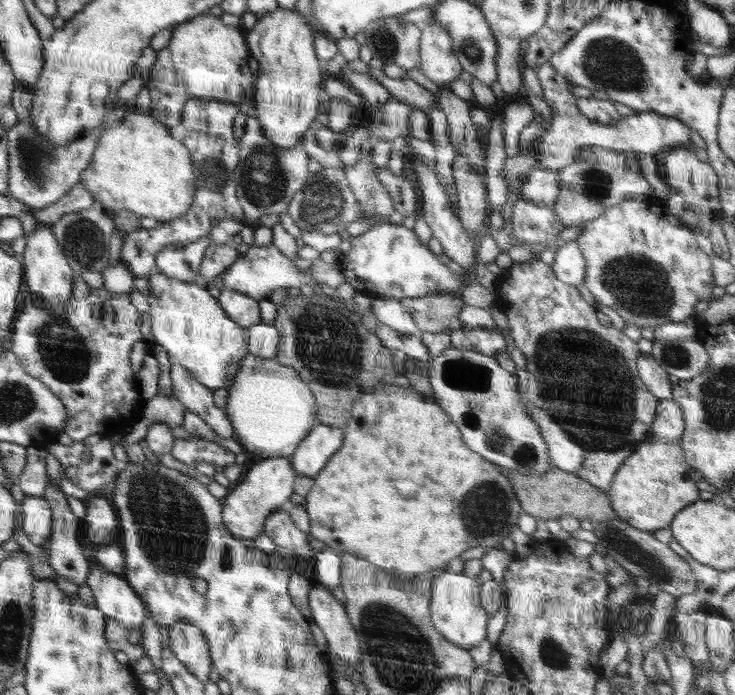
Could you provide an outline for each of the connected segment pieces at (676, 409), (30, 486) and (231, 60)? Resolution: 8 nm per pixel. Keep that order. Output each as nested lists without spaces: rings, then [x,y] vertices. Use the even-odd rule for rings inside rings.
[[[672,398],[659,399],[656,416],[652,422],[650,434],[655,440],[672,443],[683,436],[685,422],[680,405]]]
[[[26,447],[26,464],[22,474],[16,479],[25,496],[42,497],[47,488],[45,447]]]
[[[208,12],[191,18],[188,22],[172,27],[172,36],[168,46],[156,53],[156,62],[152,65],[149,82],[146,88],[150,91],[151,109],[148,114],[168,128],[181,123],[183,106],[189,99],[223,101],[239,106],[247,100],[254,101],[256,76],[250,73],[248,59],[250,57],[243,28],[236,28],[224,24],[219,17],[209,15]]]

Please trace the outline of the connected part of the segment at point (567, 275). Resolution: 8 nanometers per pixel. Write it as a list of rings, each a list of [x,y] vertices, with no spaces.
[[[576,240],[563,244],[556,251],[551,269],[558,280],[565,282],[572,288],[584,282],[586,261]]]

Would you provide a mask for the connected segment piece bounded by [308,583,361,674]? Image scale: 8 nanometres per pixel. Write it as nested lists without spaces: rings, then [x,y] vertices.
[[[317,583],[313,584],[308,600],[311,618],[325,634],[329,650],[361,674],[361,648],[345,606],[334,598],[330,590]]]

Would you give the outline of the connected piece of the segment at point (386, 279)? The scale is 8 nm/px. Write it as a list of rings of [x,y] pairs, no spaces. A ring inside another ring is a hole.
[[[380,223],[370,227],[368,231],[350,237],[350,251],[341,256],[337,270],[347,274],[348,281],[360,293],[370,294],[373,298],[385,297],[402,301],[404,298],[418,298],[435,294],[441,290],[462,289],[468,283],[468,276],[455,274],[442,263],[440,256],[432,253],[418,235],[404,225]]]

